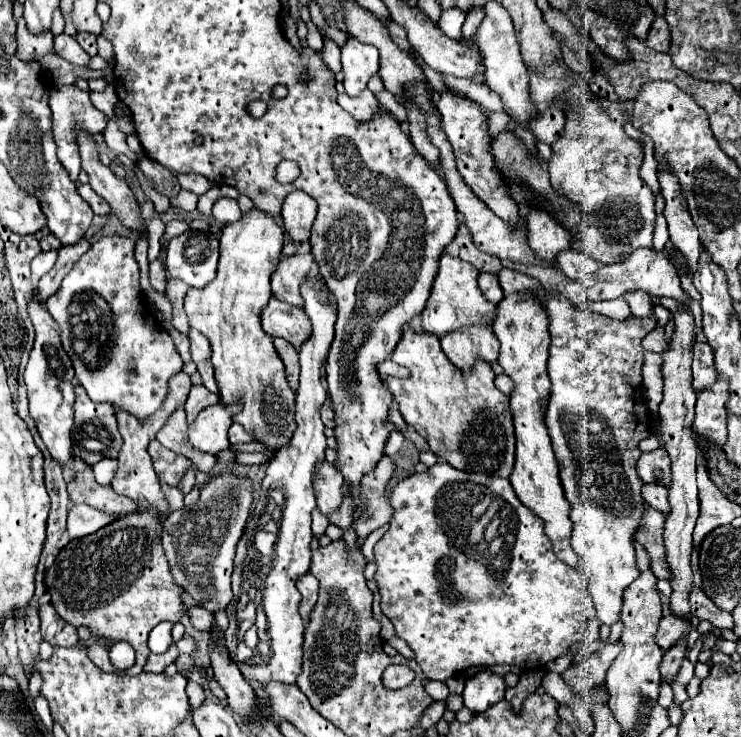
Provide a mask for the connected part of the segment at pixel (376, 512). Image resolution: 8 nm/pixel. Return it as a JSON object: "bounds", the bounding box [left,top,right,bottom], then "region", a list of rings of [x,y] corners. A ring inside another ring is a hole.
{"bounds":[352,455,396,539],"region":[[[384,455],[380,459],[378,467],[374,471],[370,471],[362,479],[362,485],[364,485],[362,495],[366,499],[366,505],[368,505],[368,511],[370,511],[370,519],[364,521],[364,523],[360,523],[360,519],[358,521],[354,519],[352,527],[356,529],[358,539],[364,539],[368,533],[372,533],[374,529],[386,525],[392,519],[394,511],[392,511],[390,501],[386,497],[386,485],[392,479],[394,469],[396,469],[396,463],[388,455]]]}

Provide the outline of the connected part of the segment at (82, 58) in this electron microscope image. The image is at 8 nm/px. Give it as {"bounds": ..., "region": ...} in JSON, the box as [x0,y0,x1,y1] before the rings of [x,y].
{"bounds":[54,33,90,65],"region":[[[65,33],[54,39],[54,51],[74,65],[88,65],[88,61],[90,61],[90,55],[78,45],[78,41]]]}

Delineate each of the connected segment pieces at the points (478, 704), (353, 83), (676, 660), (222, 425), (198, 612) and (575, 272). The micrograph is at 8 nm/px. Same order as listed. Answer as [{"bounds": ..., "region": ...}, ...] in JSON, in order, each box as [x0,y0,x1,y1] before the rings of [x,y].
[{"bounds":[462,671,506,713],"region":[[[484,671],[466,681],[466,687],[462,691],[464,705],[474,713],[486,711],[490,705],[504,699],[504,689],[506,685],[500,675]]]},{"bounds":[342,37,380,97],"region":[[[350,37],[348,43],[342,47],[342,71],[344,71],[344,87],[350,97],[360,95],[370,77],[378,73],[380,53],[376,47],[360,43],[358,39]]]},{"bounds":[660,641,686,681],"region":[[[678,641],[670,651],[664,653],[662,663],[660,663],[660,665],[662,665],[662,667],[660,667],[662,679],[672,681],[672,679],[676,677],[676,673],[678,673],[678,669],[680,669],[680,663],[682,663],[682,657],[684,657],[684,651],[686,651],[686,641]]]},{"bounds":[188,403,238,455],"region":[[[222,403],[200,411],[194,423],[188,425],[190,447],[210,455],[218,455],[220,451],[228,449],[228,427],[232,425],[232,415],[238,411],[238,405],[224,407]]]},{"bounds":[188,607,214,631],"region":[[[194,607],[188,611],[190,619],[192,619],[192,625],[198,629],[198,631],[210,631],[214,629],[214,615],[202,607]]]},{"bounds":[556,249,600,279],"region":[[[564,249],[556,255],[556,259],[560,271],[568,279],[586,279],[586,275],[592,275],[600,267],[596,259],[590,259],[590,255],[582,255],[578,249]]]}]

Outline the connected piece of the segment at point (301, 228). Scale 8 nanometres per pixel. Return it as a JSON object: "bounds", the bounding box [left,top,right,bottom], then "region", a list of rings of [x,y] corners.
{"bounds":[282,191,316,243],"region":[[[294,191],[286,195],[282,205],[282,219],[294,243],[306,241],[310,237],[310,229],[316,219],[316,207],[316,201],[304,191]]]}

